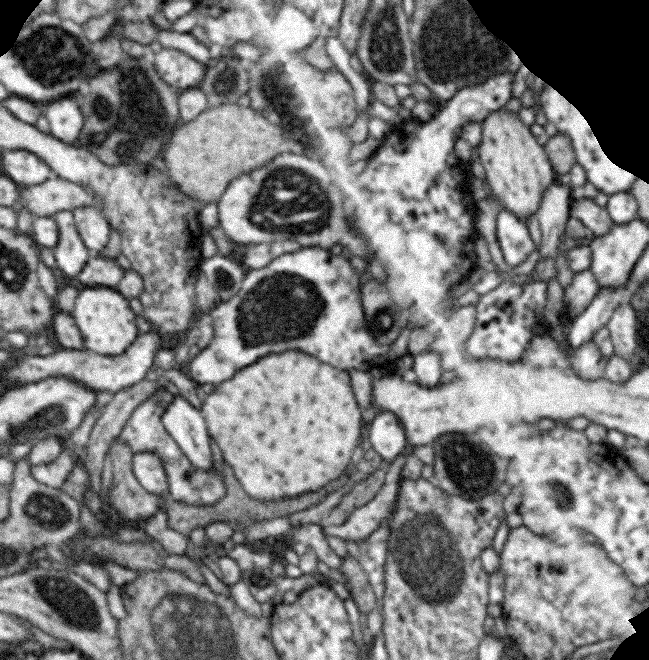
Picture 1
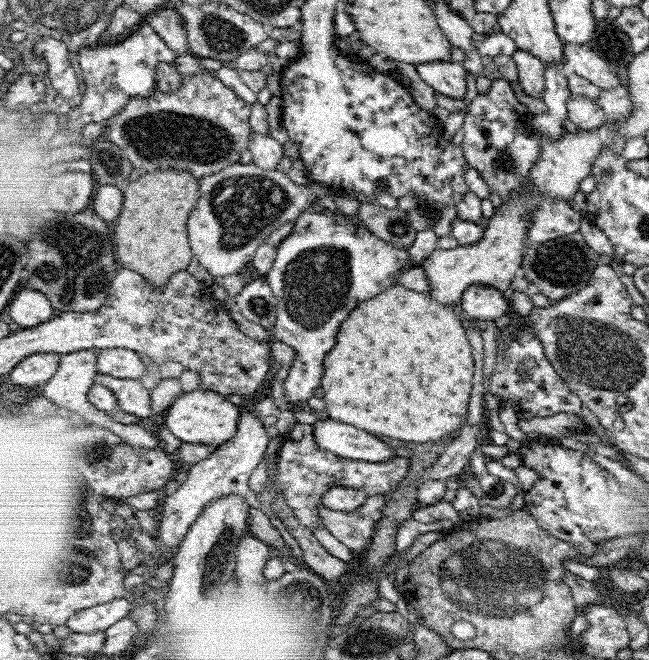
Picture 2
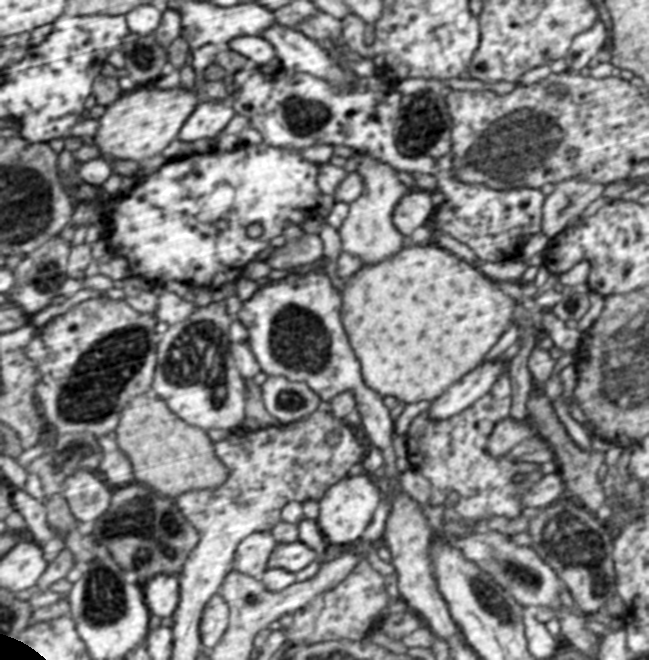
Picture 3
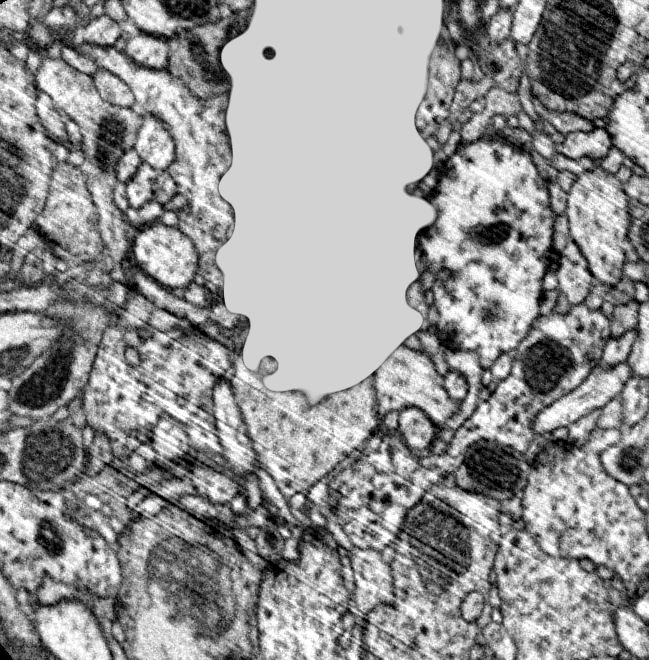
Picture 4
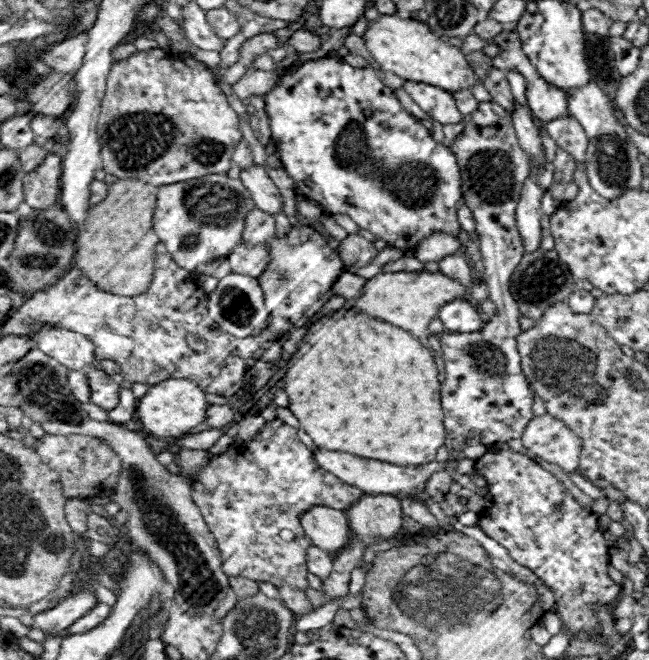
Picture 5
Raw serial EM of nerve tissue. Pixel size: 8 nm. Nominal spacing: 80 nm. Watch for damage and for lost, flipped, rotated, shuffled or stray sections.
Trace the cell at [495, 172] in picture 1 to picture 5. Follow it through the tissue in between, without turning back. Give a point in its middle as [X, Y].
[408, 50]

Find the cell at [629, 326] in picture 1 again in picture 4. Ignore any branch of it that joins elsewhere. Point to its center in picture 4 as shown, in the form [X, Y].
[625, 460]

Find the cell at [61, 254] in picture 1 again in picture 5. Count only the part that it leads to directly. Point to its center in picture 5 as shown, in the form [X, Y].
[106, 392]

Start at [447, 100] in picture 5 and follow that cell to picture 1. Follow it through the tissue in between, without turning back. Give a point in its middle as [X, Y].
[514, 240]

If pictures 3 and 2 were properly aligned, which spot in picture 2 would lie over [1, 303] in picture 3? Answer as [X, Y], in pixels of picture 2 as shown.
[181, 14]

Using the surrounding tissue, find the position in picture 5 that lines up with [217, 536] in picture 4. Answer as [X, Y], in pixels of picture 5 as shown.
[423, 541]

